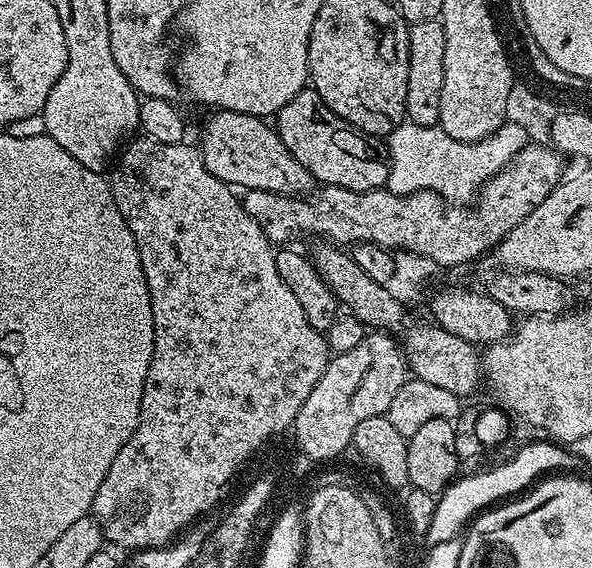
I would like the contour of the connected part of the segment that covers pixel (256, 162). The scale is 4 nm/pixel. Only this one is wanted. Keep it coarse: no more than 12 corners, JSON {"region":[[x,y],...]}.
{"region":[[214,109],[199,153],[242,191],[305,196],[315,179],[266,119]]}

